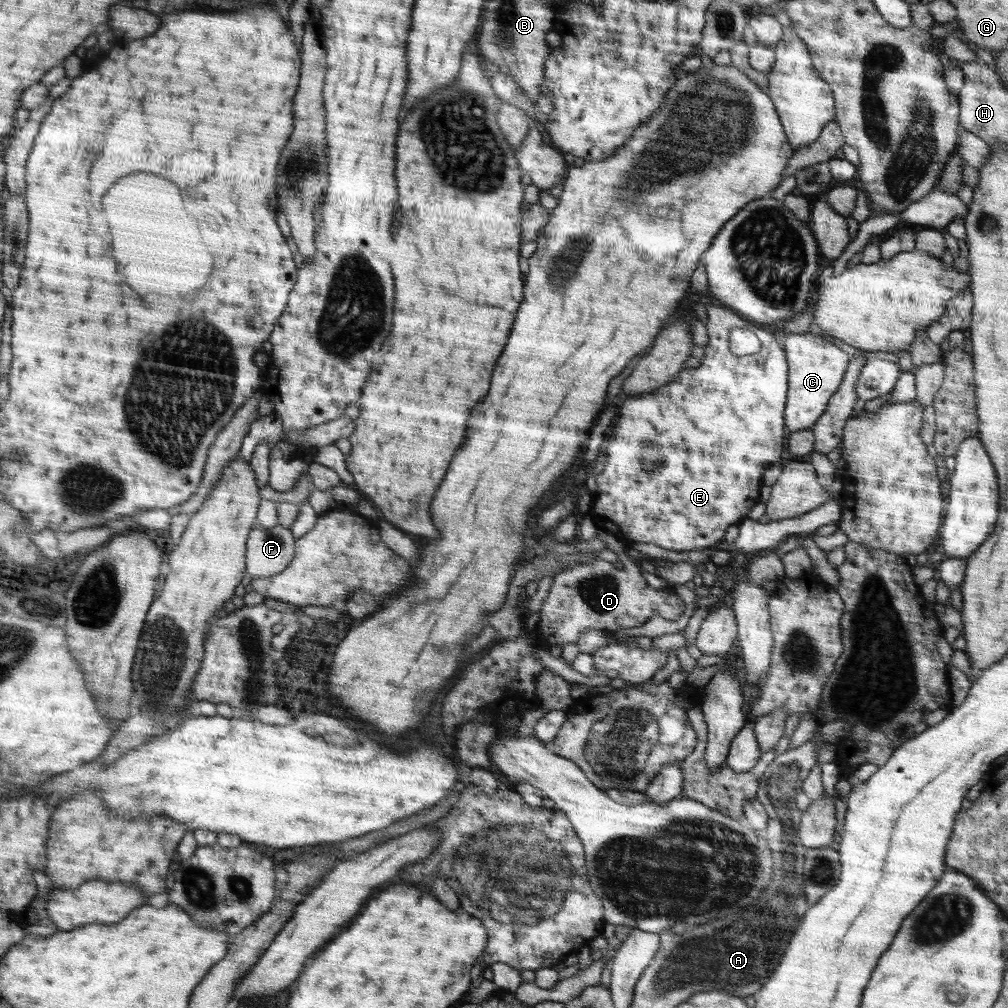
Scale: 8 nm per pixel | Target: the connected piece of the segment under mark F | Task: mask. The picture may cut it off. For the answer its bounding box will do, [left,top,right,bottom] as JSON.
[248,525,295,578]

